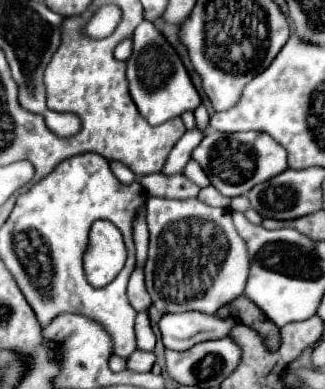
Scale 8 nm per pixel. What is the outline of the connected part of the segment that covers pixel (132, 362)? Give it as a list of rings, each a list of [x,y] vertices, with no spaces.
[[[135,350],[135,354],[127,358],[127,368],[133,372],[151,372],[153,364],[155,364],[155,354],[145,350]]]

